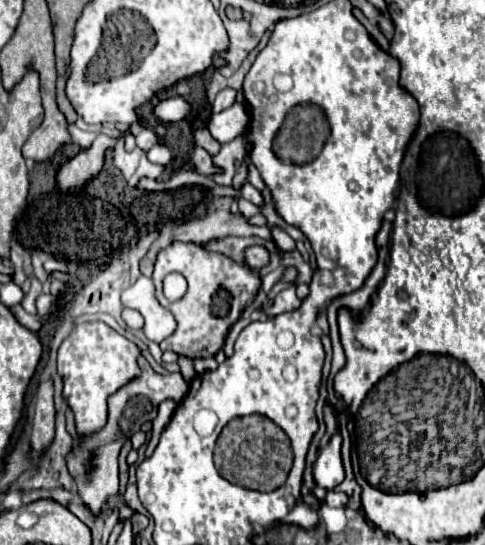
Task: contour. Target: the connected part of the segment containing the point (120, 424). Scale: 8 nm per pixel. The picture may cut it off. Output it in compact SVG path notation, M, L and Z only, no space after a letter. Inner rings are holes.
M142 356L138 358L138 362L142 368L142 376L110 396L108 424L98 434L90 436L90 438L82 438L82 444L76 448L76 454L70 454L66 460L68 470L76 480L76 492L80 494L84 504L94 514L98 514L102 510L108 496L118 494L118 454L120 454L122 444L128 438L132 438L134 432L138 432L144 422L150 422L156 418L160 402L164 402L164 400L180 402L184 398L184 394L188 392L188 382L182 378L180 372L160 376L150 368L150 364ZM140 380L148 380L148 388L140 386ZM125 406L142 406L142 408L125 408Z

